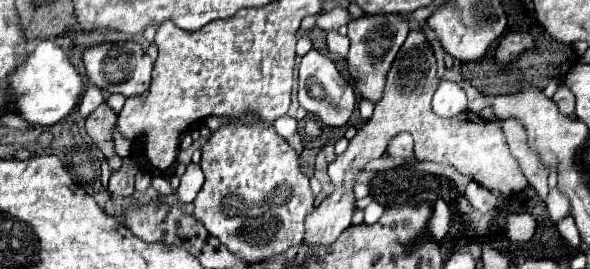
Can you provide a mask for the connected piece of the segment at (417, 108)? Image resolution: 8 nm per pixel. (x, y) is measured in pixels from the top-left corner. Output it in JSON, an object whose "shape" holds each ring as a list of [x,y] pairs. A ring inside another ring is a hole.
{"shape":[[[411,30],[397,58],[393,60],[393,66],[389,68],[385,80],[385,94],[375,104],[373,116],[349,140],[347,150],[329,164],[329,178],[335,190],[307,216],[305,222],[307,244],[331,244],[351,224],[351,216],[355,212],[357,202],[353,194],[357,174],[363,172],[363,166],[369,164],[371,160],[383,157],[389,142],[401,132],[409,132],[413,136],[417,160],[451,164],[461,174],[473,178],[487,190],[495,190],[499,194],[515,194],[527,186],[527,180],[521,174],[517,160],[511,156],[507,148],[505,136],[501,132],[501,122],[487,122],[470,111],[461,112],[455,118],[439,118],[431,112],[431,96],[435,94],[437,84],[439,78],[437,78],[435,56],[429,50],[425,36],[419,30]]]}

